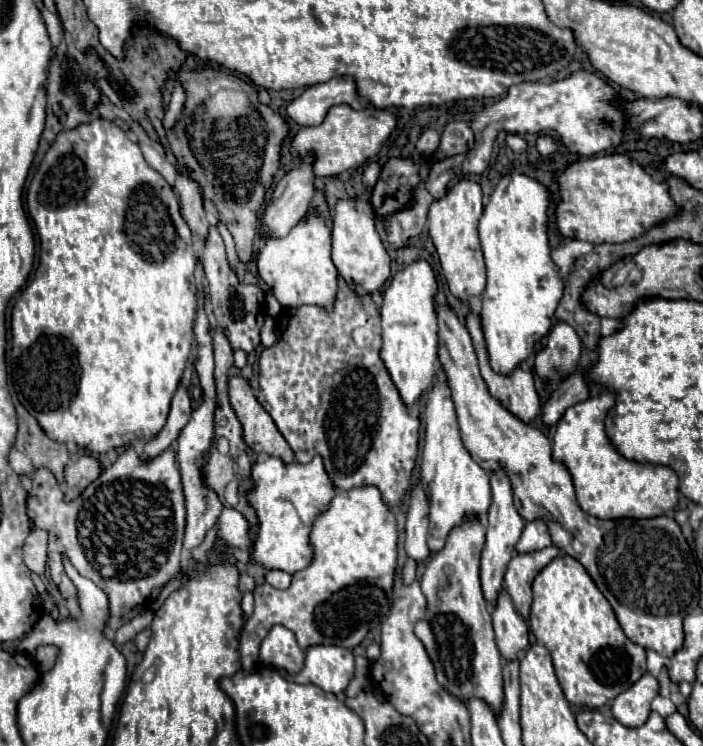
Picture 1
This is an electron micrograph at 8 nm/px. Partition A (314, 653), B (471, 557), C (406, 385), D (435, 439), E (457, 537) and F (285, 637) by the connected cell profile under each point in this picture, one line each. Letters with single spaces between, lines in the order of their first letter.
A
B E
C
D
F

